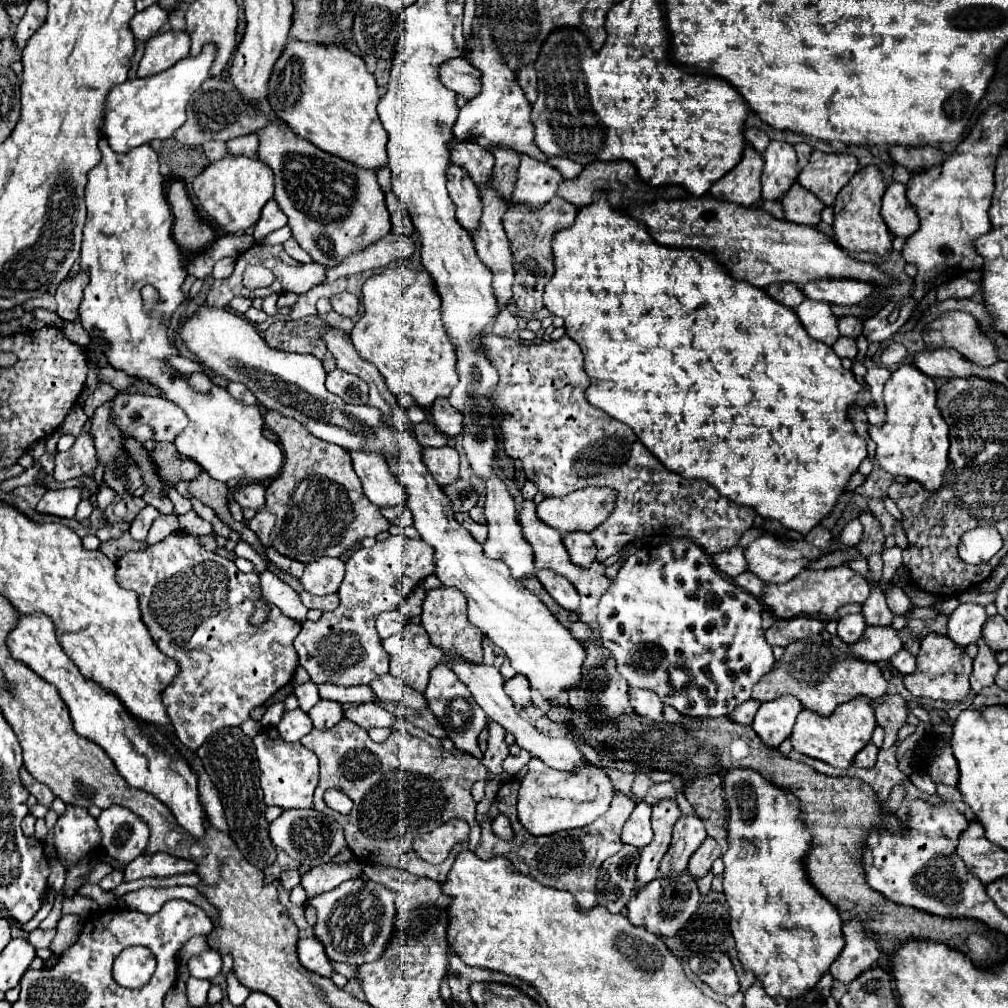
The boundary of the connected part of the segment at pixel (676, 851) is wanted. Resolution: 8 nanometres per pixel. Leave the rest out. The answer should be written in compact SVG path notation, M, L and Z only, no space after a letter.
M682 815L674 825L670 849L662 857L658 869L660 877L678 877L682 871L686 871L690 857L704 843L704 839L706 839L706 829L702 819L698 819L696 815L686 815L686 817Z

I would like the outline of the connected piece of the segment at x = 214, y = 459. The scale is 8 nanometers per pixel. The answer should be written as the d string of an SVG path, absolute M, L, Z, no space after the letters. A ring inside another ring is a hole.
M104 137L100 139L98 147L102 151L102 161L88 173L86 185L88 219L84 225L80 269L88 273L88 285L84 287L84 299L80 305L80 323L90 337L102 339L108 345L104 349L104 355L114 369L154 385L156 389L160 389L164 399L176 403L178 407L182 407L182 411L186 411L188 425L184 427L184 431L178 433L178 439L174 439L176 451L180 455L196 461L216 481L222 483L260 481L266 485L270 479L278 475L284 455L276 443L264 437L264 417L260 413L260 407L244 405L242 401L228 395L226 387L214 383L208 393L194 391L188 385L188 375L182 375L180 371L166 363L168 357L178 355L178 349L174 347L166 329L170 327L170 319L176 313L176 309L188 299L188 295L182 291L182 283L188 273L182 265L182 249L172 239L174 217L162 189L162 175L158 173L158 155L150 145L142 145L120 155L110 149ZM144 285L152 285L160 297L160 303L152 311L146 311L142 303L140 289Z

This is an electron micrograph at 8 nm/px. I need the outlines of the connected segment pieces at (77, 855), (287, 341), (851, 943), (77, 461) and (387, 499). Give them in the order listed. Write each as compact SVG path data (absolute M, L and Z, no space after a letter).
M66 807L66 813L58 819L56 823L56 851L60 855L60 861L66 869L70 869L72 865L76 865L82 857L86 857L92 849L100 847L100 829L94 817L88 815L88 811L84 807Z
M320 315L302 317L302 319L276 319L264 333L264 341L268 347L278 351L294 351L294 353L312 353L318 359L326 357L326 373L336 369L334 357L330 355L322 331L328 331L332 325L324 321Z
M858 919L844 925L844 941L846 947L842 955L832 963L830 973L840 983L850 983L858 979L862 971L870 969L882 953L874 939L862 929L862 923L858 923Z
M90 421L86 423L80 437L74 441L70 451L56 455L56 467L54 467L54 479L64 483L70 479L80 477L92 477L96 469L96 451L88 435Z
M348 451L352 467L362 481L364 495L378 507L406 503L406 489L392 475L386 459L374 451Z

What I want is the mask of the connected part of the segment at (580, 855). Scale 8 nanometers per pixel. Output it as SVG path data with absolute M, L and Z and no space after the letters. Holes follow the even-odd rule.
M510 779L500 787L500 791L496 795L496 803L492 803L488 813L486 813L488 819L480 823L482 837L480 837L480 843L478 843L474 853L480 859L492 859L496 855L502 855L520 873L530 875L538 883L552 887L552 889L564 889L564 891L572 893L576 903L582 909L594 907L596 905L596 873L598 873L598 867L602 865L604 859L608 859L610 855L620 851L620 847L622 847L620 831L622 831L626 819L630 817L632 809L636 807L634 799L630 795L616 793L606 815L602 815L602 819L596 819L590 827L582 827L578 831L560 831L556 835L546 835L546 837L534 837L534 835L528 835L528 831L518 823L518 817L516 817L516 795L518 795L518 791L514 791L514 789L518 789L518 787L520 787L518 779ZM498 813L502 813L510 819L510 825L514 829L512 841L498 839L494 835L492 821L498 817Z

